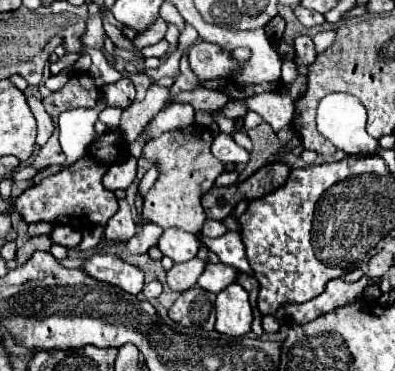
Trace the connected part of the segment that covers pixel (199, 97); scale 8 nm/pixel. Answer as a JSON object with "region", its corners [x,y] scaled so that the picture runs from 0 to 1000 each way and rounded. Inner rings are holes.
{"region":[[[501,235],[496,245],[471,245],[471,251],[456,251],[446,261],[446,272],[461,272],[461,278],[481,278],[496,299],[552,299],[562,294],[572,278],[577,278],[577,261],[567,251],[552,251],[552,245],[532,245],[532,240],[516,240],[516,235]]]}

